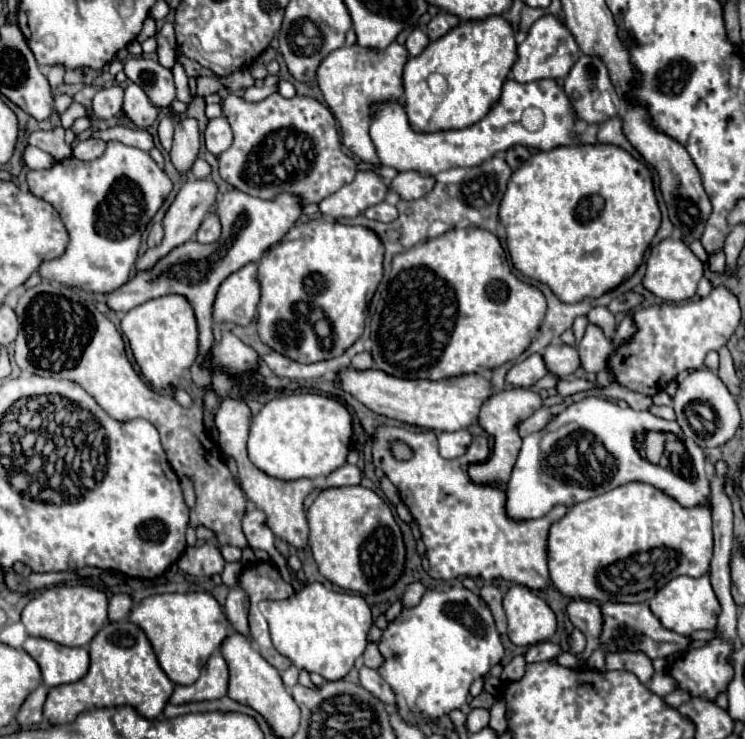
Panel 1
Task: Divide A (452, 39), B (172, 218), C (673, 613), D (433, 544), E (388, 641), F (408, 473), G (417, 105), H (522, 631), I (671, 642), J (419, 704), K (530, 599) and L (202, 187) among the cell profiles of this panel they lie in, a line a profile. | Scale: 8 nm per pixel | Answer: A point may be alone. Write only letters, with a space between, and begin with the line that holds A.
A G
B L
C
D F
E J
H K
I

